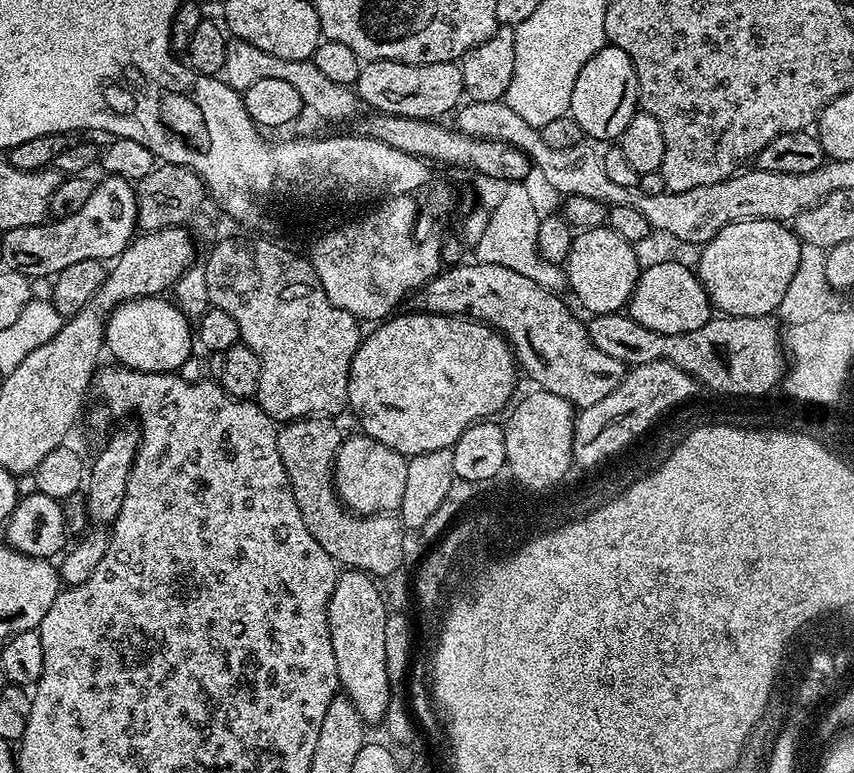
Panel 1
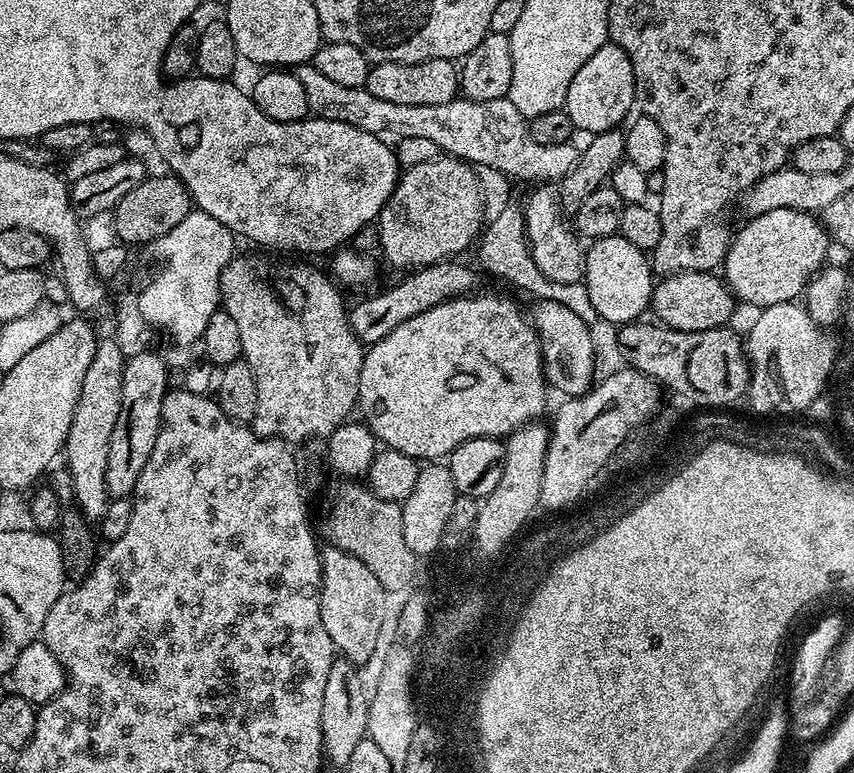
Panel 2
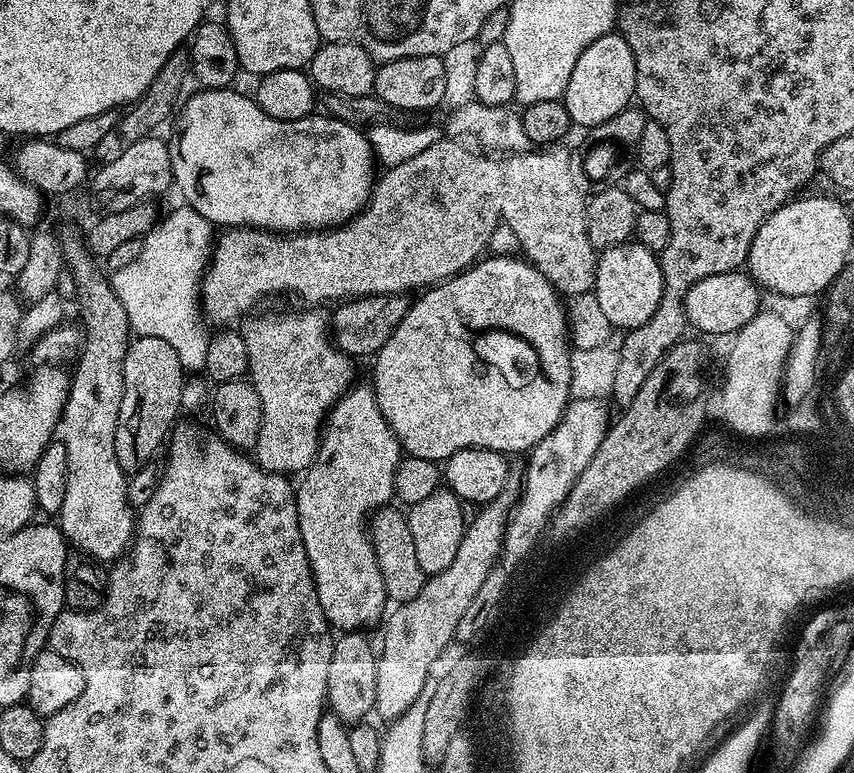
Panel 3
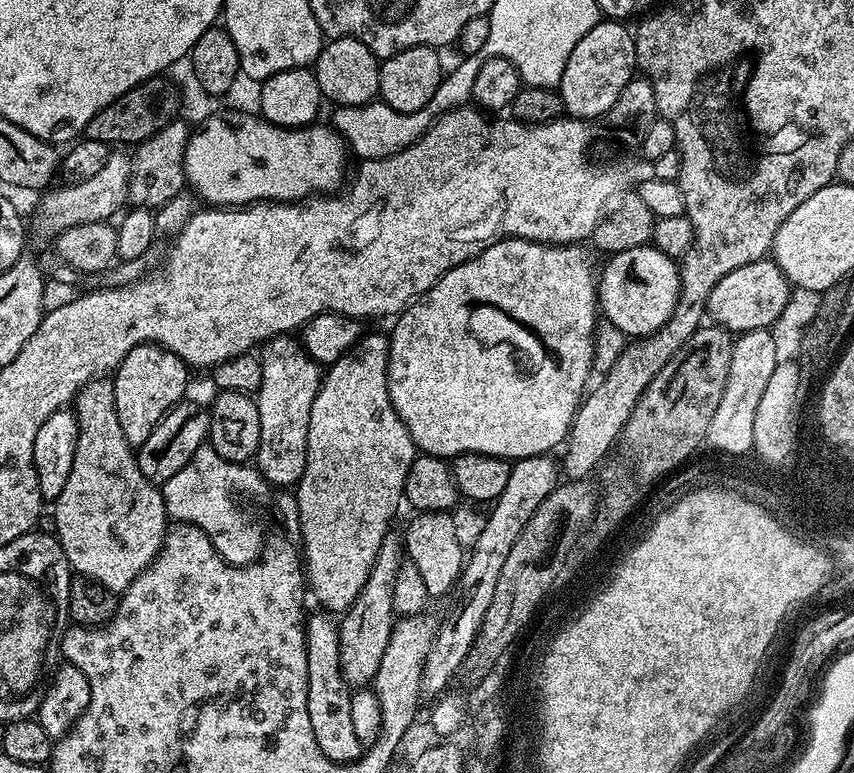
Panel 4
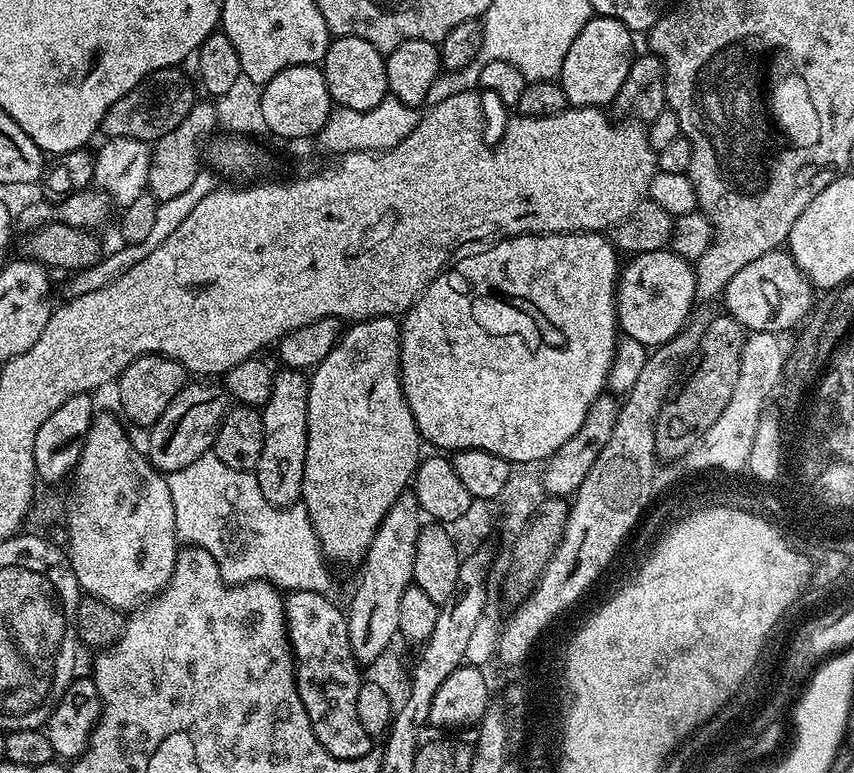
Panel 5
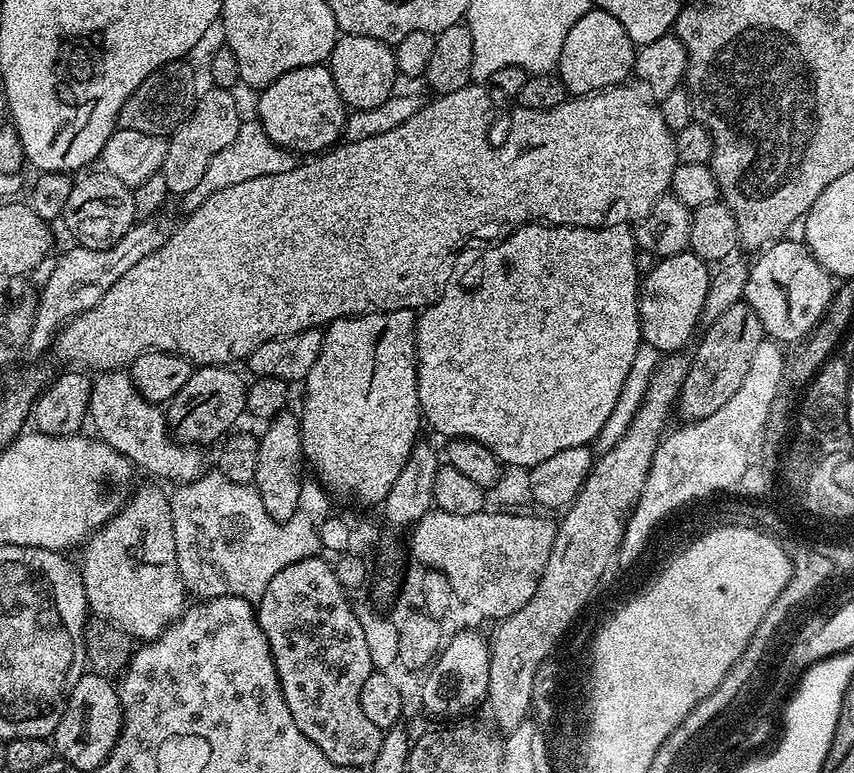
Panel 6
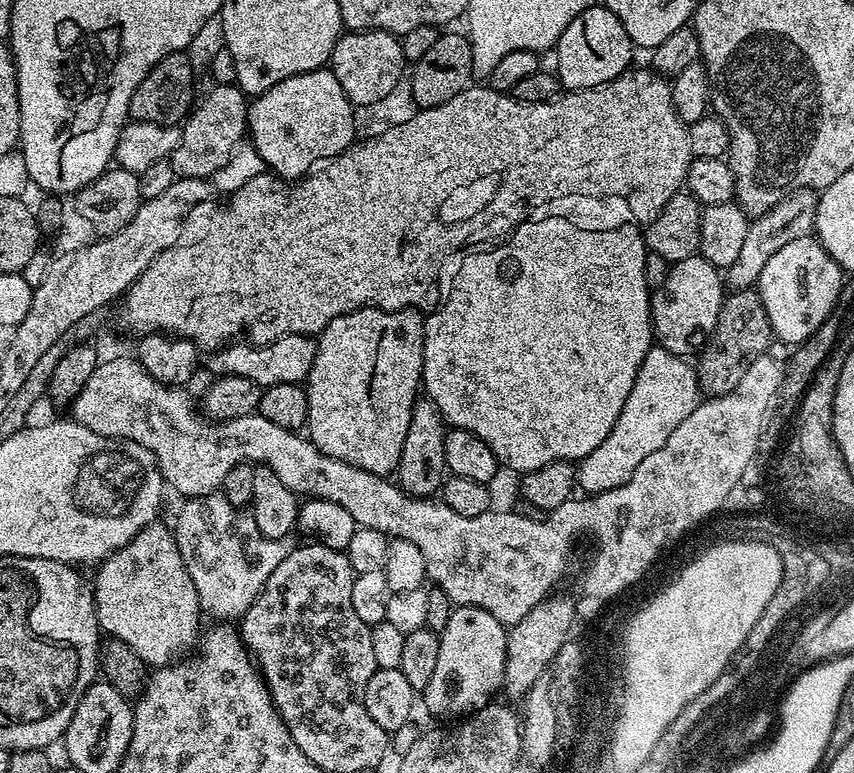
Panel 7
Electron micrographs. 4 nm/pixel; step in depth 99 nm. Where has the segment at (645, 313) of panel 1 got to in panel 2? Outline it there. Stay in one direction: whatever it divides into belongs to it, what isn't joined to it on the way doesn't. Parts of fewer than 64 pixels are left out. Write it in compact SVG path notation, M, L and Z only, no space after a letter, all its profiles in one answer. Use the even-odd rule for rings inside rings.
M675 272L672 276L664 276L652 289L651 311L656 311L655 319L666 328L673 328L676 332L701 332L723 328L732 316L734 297L732 291L719 275L711 272Z

